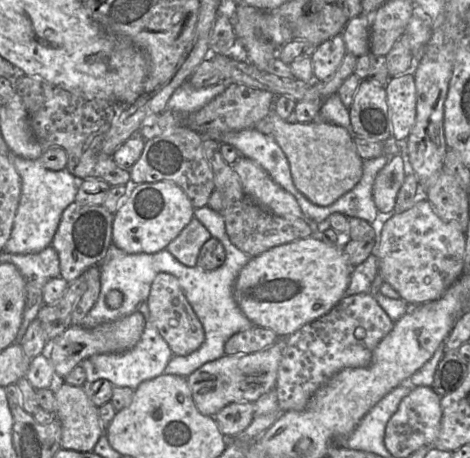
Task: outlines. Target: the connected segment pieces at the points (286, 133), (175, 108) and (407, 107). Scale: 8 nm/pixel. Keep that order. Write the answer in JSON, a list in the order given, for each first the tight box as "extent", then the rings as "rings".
[{"extent":[271,110,363,206],"rings":[[[271,110],[272,137],[286,155],[295,187],[312,203],[329,206],[351,190],[361,179],[363,159],[349,131],[325,120],[289,123]]]},{"extent":[167,79,232,114],"rings":[[[189,79],[181,84],[168,101],[167,109],[177,114],[190,114],[198,111],[216,96],[225,91],[232,81],[223,81],[204,88],[193,87]]]},{"extent":[385,73,416,140],"rings":[[[404,73],[390,78],[385,90],[391,117],[391,136],[407,140],[416,119],[414,75]]]}]

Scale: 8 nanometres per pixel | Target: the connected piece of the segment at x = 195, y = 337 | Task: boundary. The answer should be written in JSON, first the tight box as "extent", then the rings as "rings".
{"extent":[148,272,205,355],"rings":[[[166,272],[156,275],[148,296],[148,308],[151,321],[167,342],[173,355],[188,355],[203,344],[205,339],[203,326],[174,275]]]}

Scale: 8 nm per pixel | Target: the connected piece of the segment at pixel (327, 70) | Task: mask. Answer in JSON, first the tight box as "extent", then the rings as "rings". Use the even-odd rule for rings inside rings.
{"extent":[311,33,346,81],"rings":[[[341,33],[319,44],[311,55],[314,81],[330,78],[340,66],[346,53]]]}

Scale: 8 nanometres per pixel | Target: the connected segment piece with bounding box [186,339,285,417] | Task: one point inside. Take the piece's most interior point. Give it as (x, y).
(231, 378)

